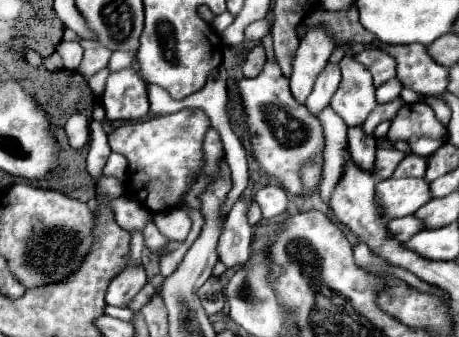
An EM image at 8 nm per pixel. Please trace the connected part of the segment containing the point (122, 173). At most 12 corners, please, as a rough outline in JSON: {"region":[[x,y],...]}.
{"region":[[110,154],[102,176],[126,180],[126,158]]}

